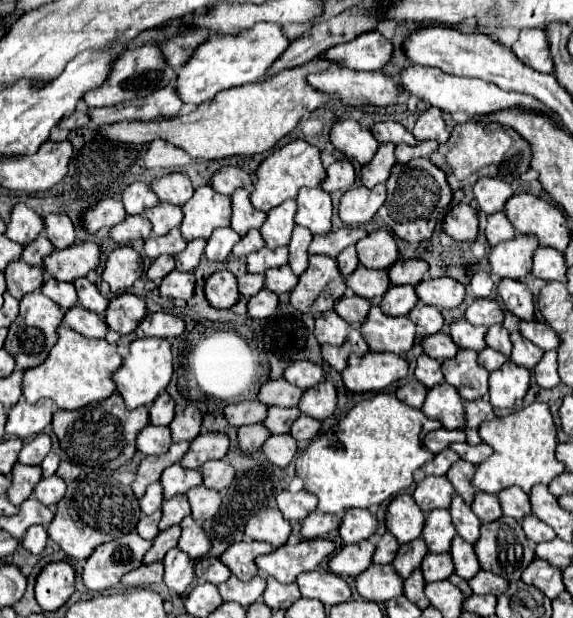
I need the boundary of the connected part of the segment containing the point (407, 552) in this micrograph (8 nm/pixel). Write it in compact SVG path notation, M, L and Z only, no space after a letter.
M419 537L415 541L409 541L409 543L403 543L393 559L393 567L395 571L399 573L399 577L409 577L409 573L421 565L421 559L427 555L427 545L425 541Z

